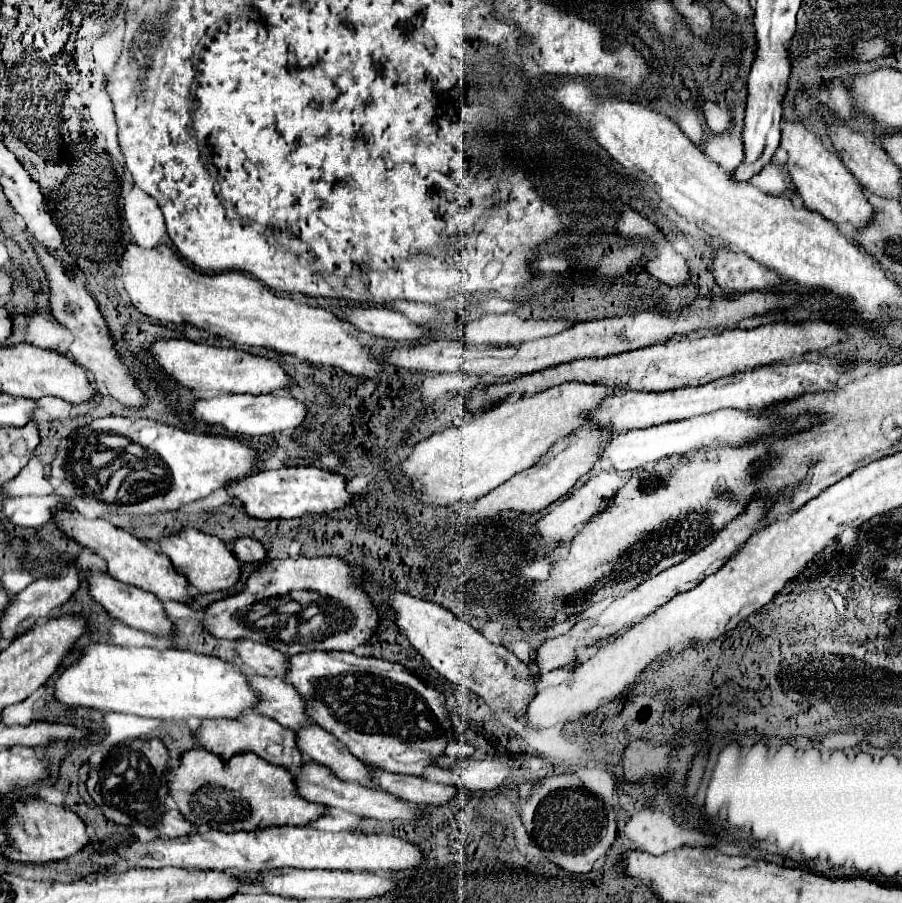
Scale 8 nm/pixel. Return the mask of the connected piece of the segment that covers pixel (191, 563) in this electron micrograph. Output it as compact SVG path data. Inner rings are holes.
M184 527L180 531L174 531L158 541L160 551L170 557L176 571L184 573L188 583L198 589L198 593L212 593L232 587L240 577L240 563L232 555L232 551L214 535L206 535L198 529Z

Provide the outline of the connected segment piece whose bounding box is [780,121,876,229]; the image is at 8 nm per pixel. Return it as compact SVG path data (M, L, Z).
M800 121L782 123L780 145L788 151L788 171L790 171L792 183L808 209L818 211L824 219L836 225L850 223L856 229L864 229L872 225L872 219L876 217L876 213L868 197L864 195L860 183L856 181L856 177L844 167L840 157L834 151L824 149L820 139L812 135L810 131L806 131L806 127Z

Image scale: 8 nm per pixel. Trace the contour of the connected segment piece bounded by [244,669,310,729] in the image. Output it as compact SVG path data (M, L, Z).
M244 669L244 675L248 675L248 679L252 679L252 687L260 691L260 707L256 707L258 713L276 719L282 727L288 729L302 727L310 721L304 715L304 703L300 695L284 679L250 675L248 669Z

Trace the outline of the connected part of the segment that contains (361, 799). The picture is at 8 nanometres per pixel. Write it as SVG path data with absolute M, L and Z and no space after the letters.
M304 759L304 767L300 767L300 771L294 773L294 783L296 783L298 795L304 795L304 799L308 799L310 803L326 805L328 809L344 809L348 813L356 813L362 817L374 817L380 821L392 821L392 819L412 821L412 819L420 817L420 809L416 805L400 801L380 789L372 791L368 787L360 787L360 783L340 783L340 779L336 779L336 775L332 775L332 771L328 771L326 767L320 767L318 763L312 763L308 759Z

